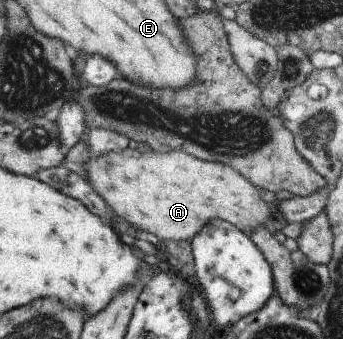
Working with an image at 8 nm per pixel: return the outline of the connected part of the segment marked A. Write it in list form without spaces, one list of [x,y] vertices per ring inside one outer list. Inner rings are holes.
[[[138,149],[125,150],[106,154],[105,157],[91,155],[85,163],[87,182],[110,204],[110,207],[124,219],[122,222],[145,229],[146,232],[164,239],[193,239],[210,222],[221,219],[233,223],[245,233],[257,230],[264,224],[266,218],[276,221],[276,212],[273,204],[261,200],[258,187],[254,187],[244,176],[233,167],[222,162],[203,160],[182,150],[169,152],[140,153]]]

